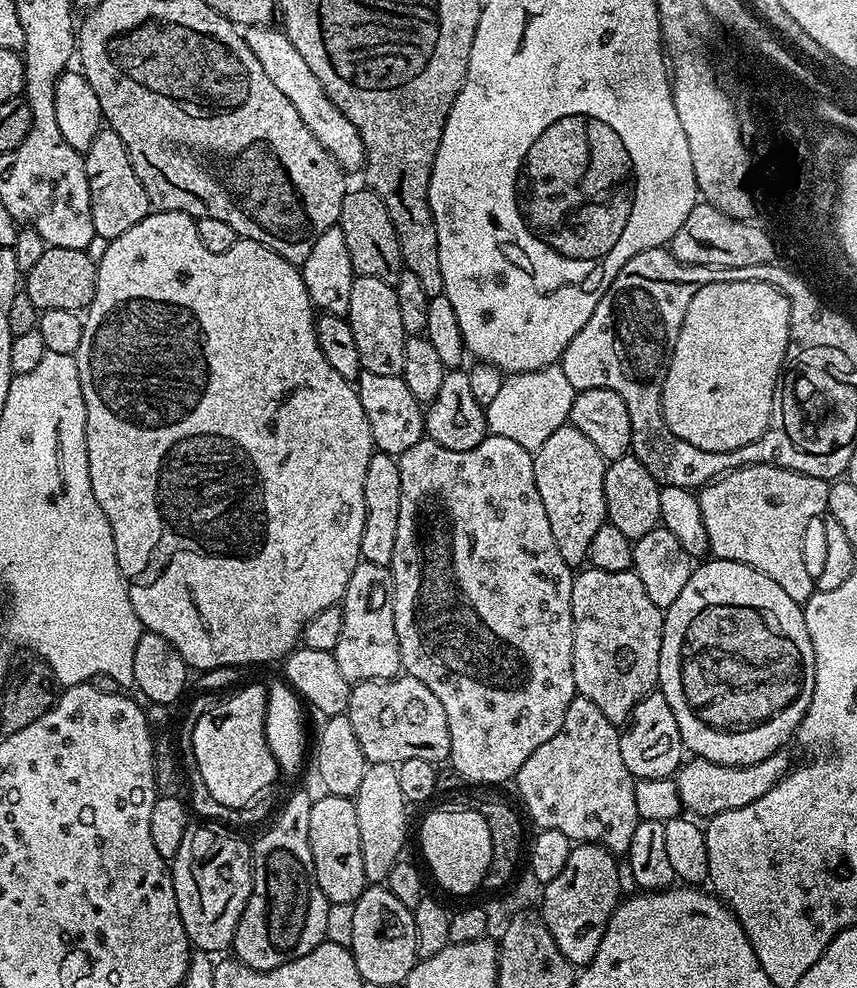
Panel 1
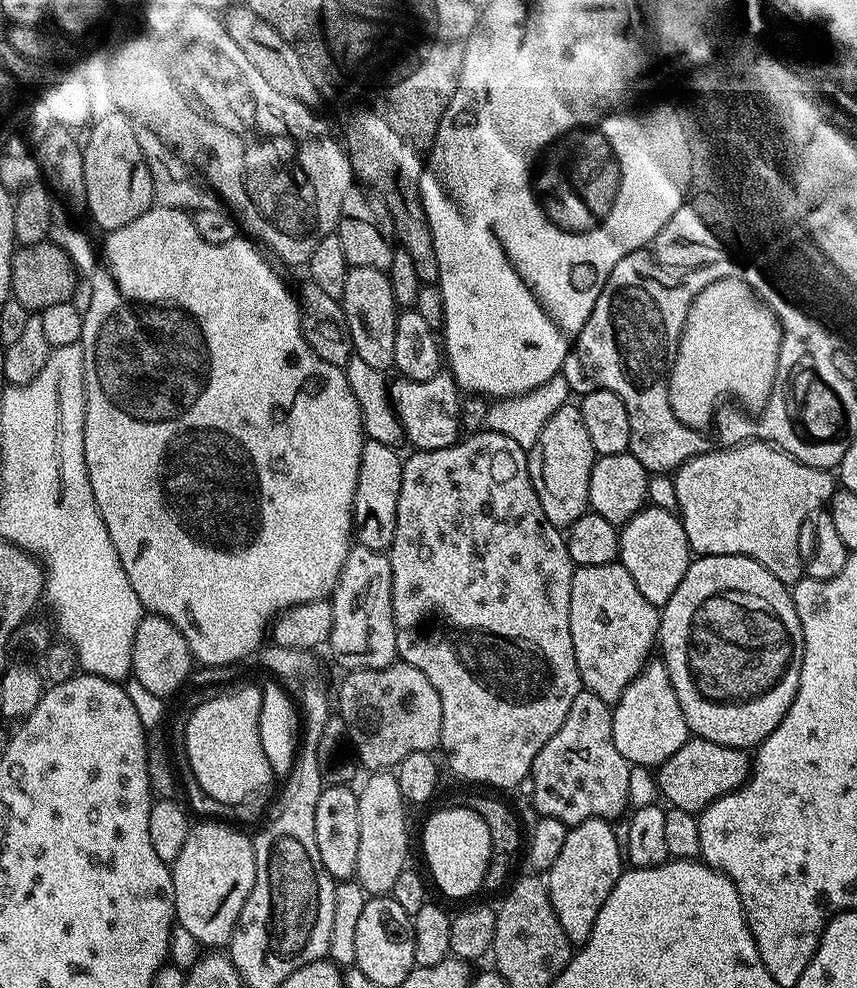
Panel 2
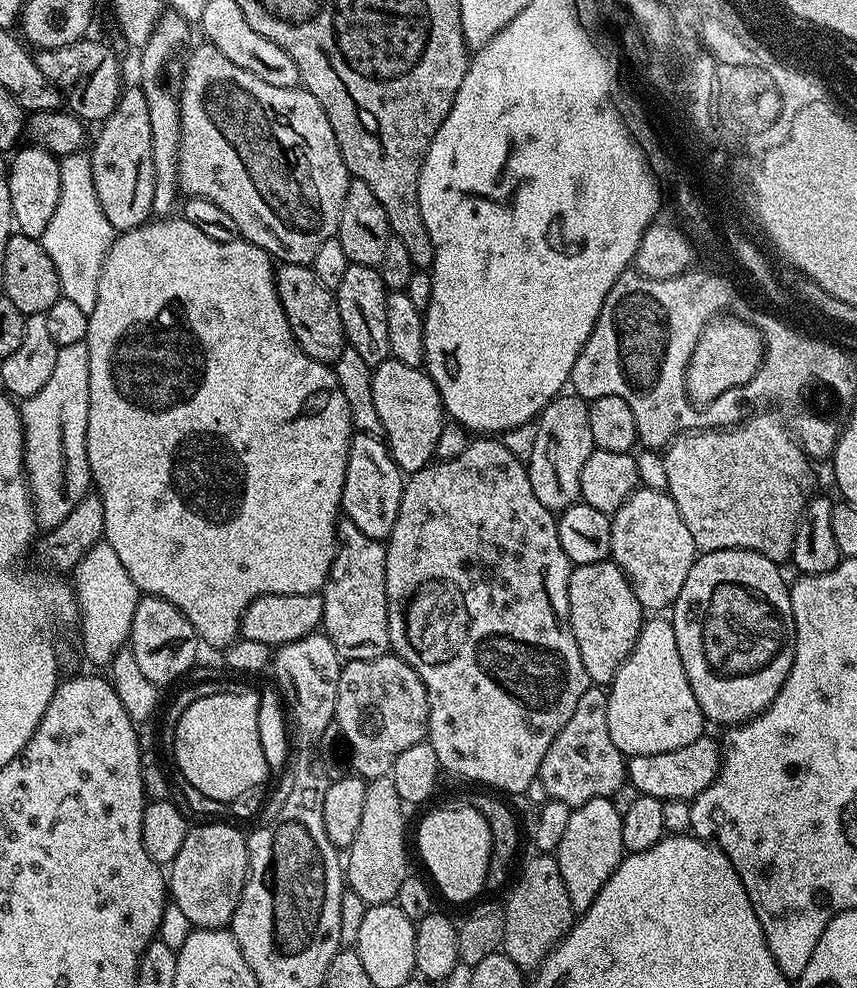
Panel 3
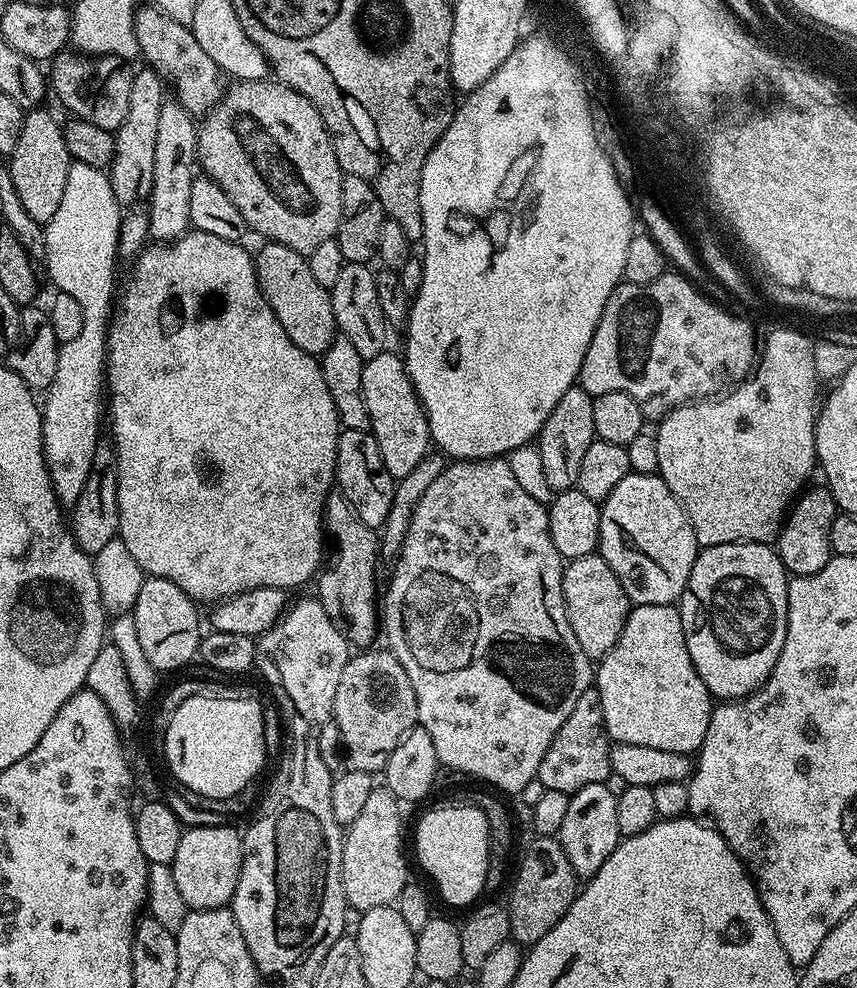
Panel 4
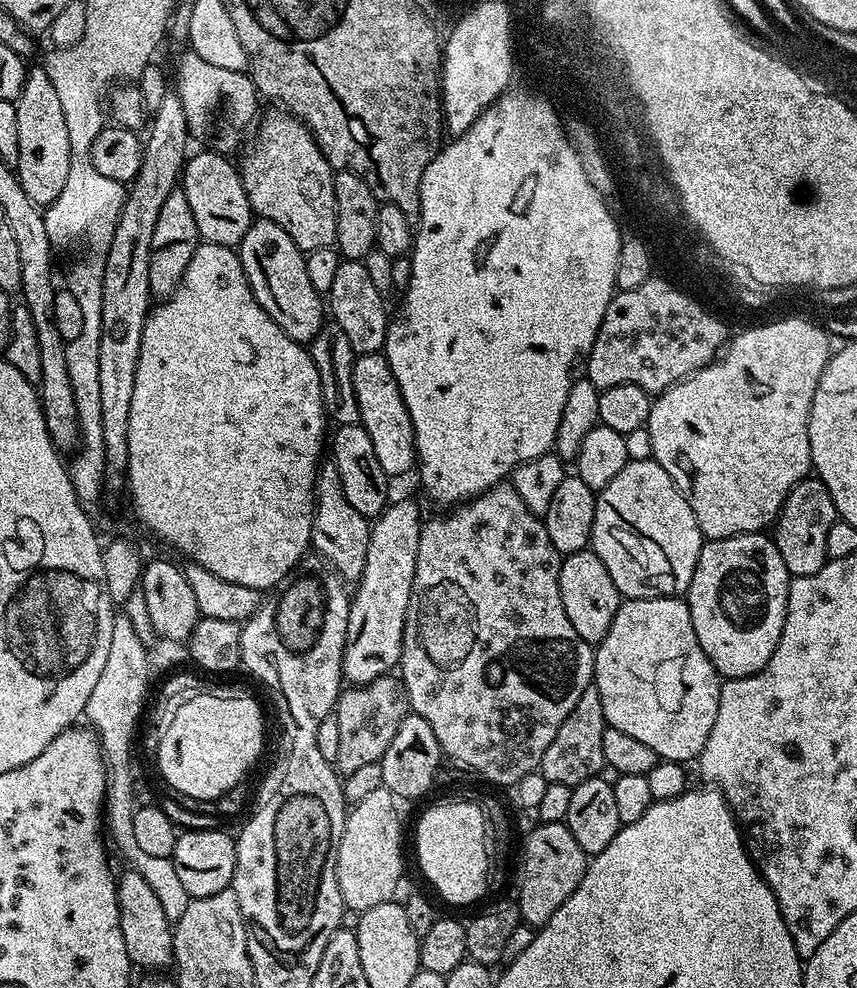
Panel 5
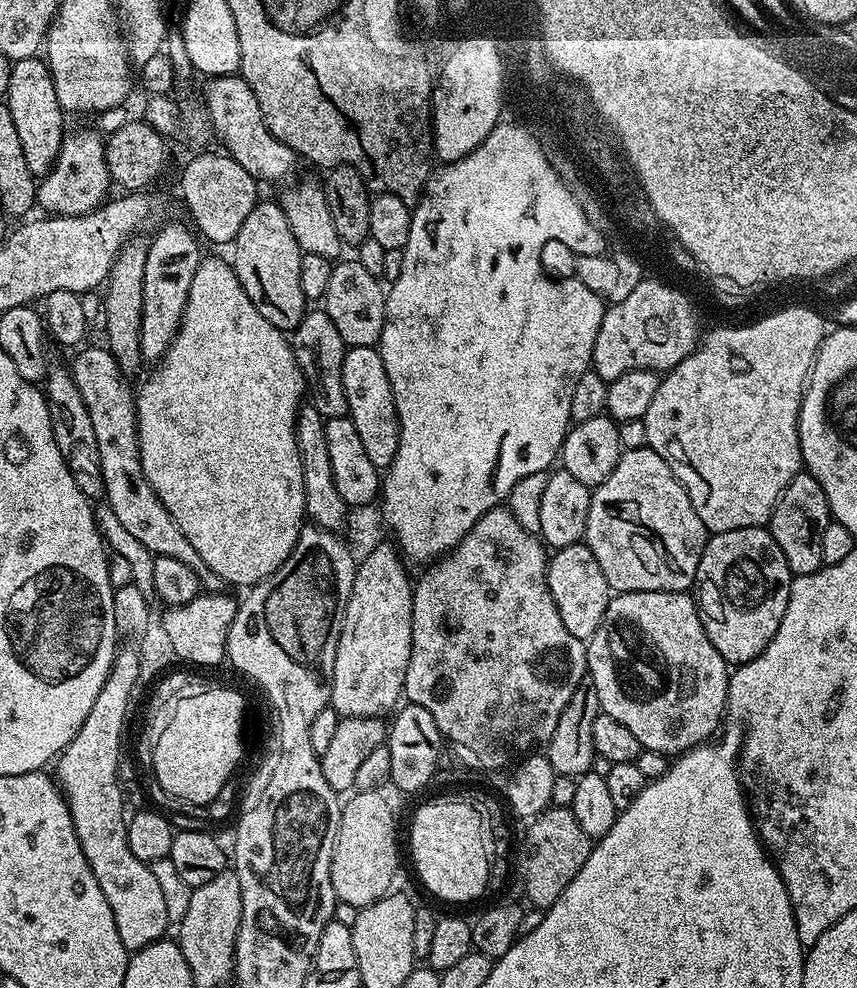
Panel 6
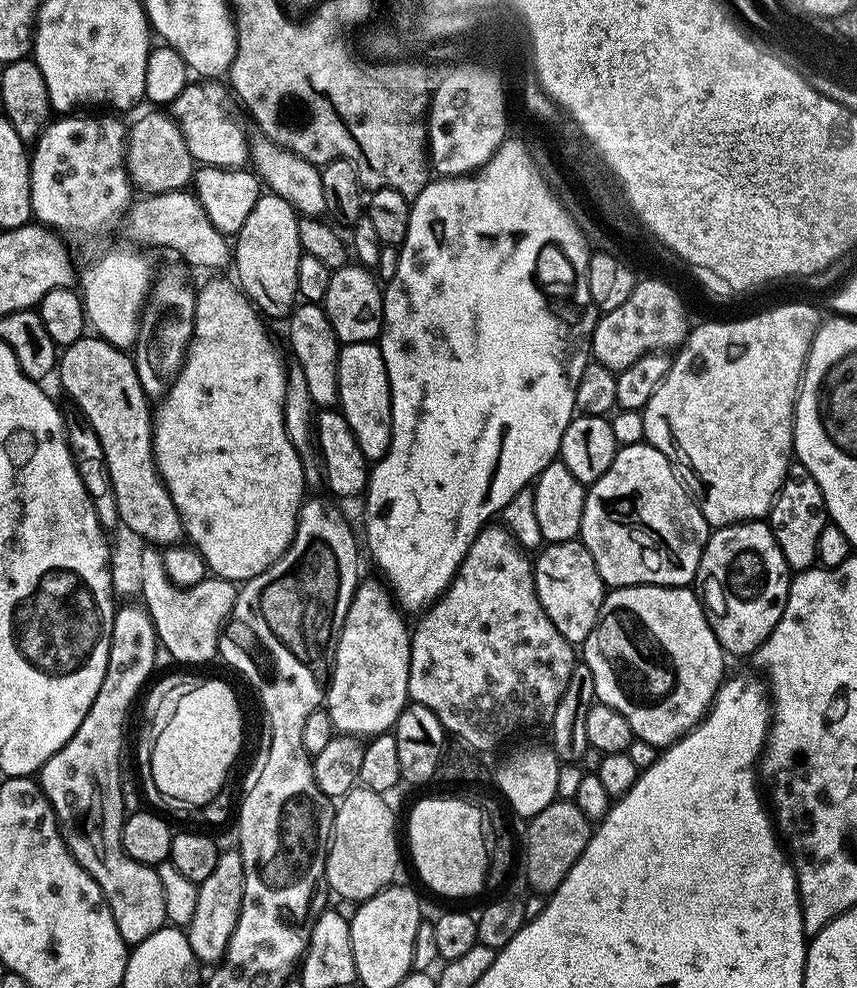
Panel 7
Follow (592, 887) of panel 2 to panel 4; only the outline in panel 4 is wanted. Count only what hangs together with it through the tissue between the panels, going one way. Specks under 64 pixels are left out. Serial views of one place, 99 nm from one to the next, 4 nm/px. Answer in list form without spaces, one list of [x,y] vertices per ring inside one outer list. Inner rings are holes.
[[[590,783],[571,795],[569,813],[562,822],[562,830],[558,839],[566,850],[571,868],[579,879],[591,879],[606,862],[621,840],[618,830],[617,795],[608,788],[607,783]]]

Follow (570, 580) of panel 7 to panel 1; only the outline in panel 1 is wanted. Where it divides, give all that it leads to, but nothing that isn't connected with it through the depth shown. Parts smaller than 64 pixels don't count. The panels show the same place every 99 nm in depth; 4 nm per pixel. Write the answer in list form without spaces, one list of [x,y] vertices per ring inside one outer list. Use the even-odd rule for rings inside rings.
[[[588,566],[580,571],[572,582],[574,686],[612,724],[620,726],[632,707],[657,687],[664,612],[650,602],[650,594],[646,594],[646,586],[635,570],[611,572]]]

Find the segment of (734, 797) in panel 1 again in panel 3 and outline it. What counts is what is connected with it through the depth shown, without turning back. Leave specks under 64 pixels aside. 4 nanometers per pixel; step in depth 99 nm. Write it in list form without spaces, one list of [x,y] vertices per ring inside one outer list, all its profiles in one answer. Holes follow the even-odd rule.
[[[705,734],[698,737],[690,746],[682,746],[682,750],[666,750],[666,754],[638,754],[627,757],[626,780],[633,784],[641,796],[653,796],[659,800],[693,801],[710,782],[720,773],[722,748]]]

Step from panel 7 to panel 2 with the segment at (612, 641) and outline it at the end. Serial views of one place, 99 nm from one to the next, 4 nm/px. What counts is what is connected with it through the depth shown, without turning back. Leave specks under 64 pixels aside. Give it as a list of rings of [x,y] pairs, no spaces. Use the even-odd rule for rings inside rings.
[[[649,659],[643,670],[632,679],[630,686],[626,686],[626,690],[620,695],[612,710],[612,733],[614,734],[614,746],[618,746],[618,754],[622,754],[622,758],[626,758],[631,765],[643,765],[651,770],[662,762],[666,762],[666,758],[670,758],[670,754],[678,754],[678,750],[682,750],[682,746],[690,739],[686,714],[682,714],[682,706],[678,706],[678,694],[674,694],[674,682],[670,682],[670,674],[666,670],[663,659]]]

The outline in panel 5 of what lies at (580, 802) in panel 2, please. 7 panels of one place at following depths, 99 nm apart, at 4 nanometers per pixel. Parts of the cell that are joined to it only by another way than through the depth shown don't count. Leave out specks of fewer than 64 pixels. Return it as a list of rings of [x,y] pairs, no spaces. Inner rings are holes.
[[[589,686],[582,690],[582,698],[578,698],[574,710],[566,714],[566,718],[558,726],[558,734],[554,734],[554,742],[550,742],[546,754],[542,754],[538,770],[548,783],[565,784],[567,788],[573,789],[586,779],[599,777],[606,768],[602,754],[602,734],[605,727],[602,698],[595,686]]]

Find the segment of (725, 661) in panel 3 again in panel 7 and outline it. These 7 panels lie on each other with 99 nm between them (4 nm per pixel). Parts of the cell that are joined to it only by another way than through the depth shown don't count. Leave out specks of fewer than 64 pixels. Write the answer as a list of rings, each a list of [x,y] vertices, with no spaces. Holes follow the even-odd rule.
[[[763,519],[728,524],[725,528],[715,529],[709,535],[700,559],[698,592],[702,597],[704,610],[708,613],[710,626],[729,657],[751,657],[767,642],[774,626],[778,626],[782,618],[782,610],[786,610],[789,579],[790,569],[786,558],[782,558],[782,550],[778,550],[778,542],[772,529]]]

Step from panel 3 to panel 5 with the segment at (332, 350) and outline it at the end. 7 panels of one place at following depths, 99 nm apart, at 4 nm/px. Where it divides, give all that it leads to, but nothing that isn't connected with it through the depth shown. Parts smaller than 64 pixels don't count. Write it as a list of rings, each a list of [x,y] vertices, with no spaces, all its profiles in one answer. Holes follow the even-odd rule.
[[[256,218],[253,219],[250,230],[246,230],[242,242],[238,245],[238,255],[258,306],[262,306],[262,310],[266,310],[266,314],[270,314],[270,318],[274,318],[277,326],[294,342],[305,346],[311,345],[312,339],[326,322],[326,304],[322,299],[322,294],[314,290],[314,285],[311,284],[306,274],[305,253],[301,252],[294,238],[290,238],[290,234],[286,234],[282,226],[269,220]]]

